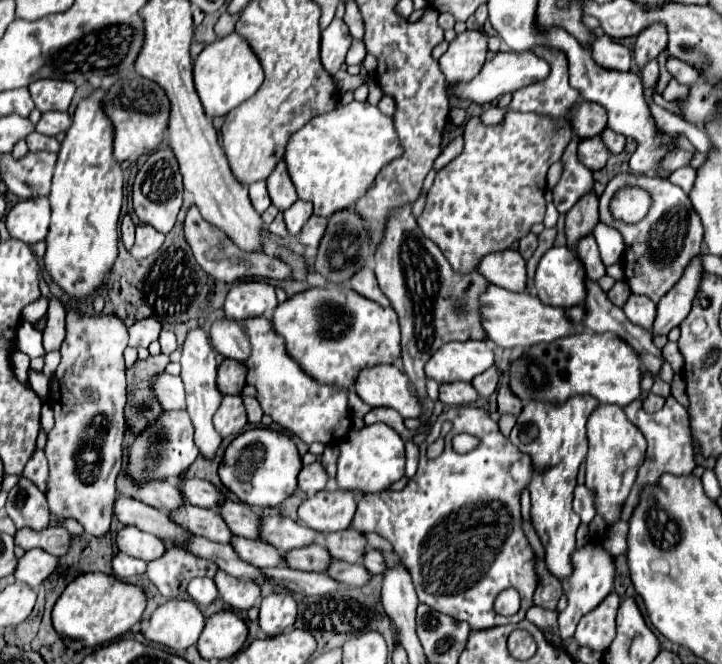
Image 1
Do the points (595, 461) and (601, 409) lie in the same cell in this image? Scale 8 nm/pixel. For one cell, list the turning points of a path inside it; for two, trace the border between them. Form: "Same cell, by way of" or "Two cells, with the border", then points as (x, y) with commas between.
Same cell, by way of (607, 444)

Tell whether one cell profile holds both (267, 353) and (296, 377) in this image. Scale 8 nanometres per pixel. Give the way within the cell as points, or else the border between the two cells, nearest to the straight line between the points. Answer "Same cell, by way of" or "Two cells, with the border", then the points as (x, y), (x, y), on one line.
Same cell, by way of (278, 372)

